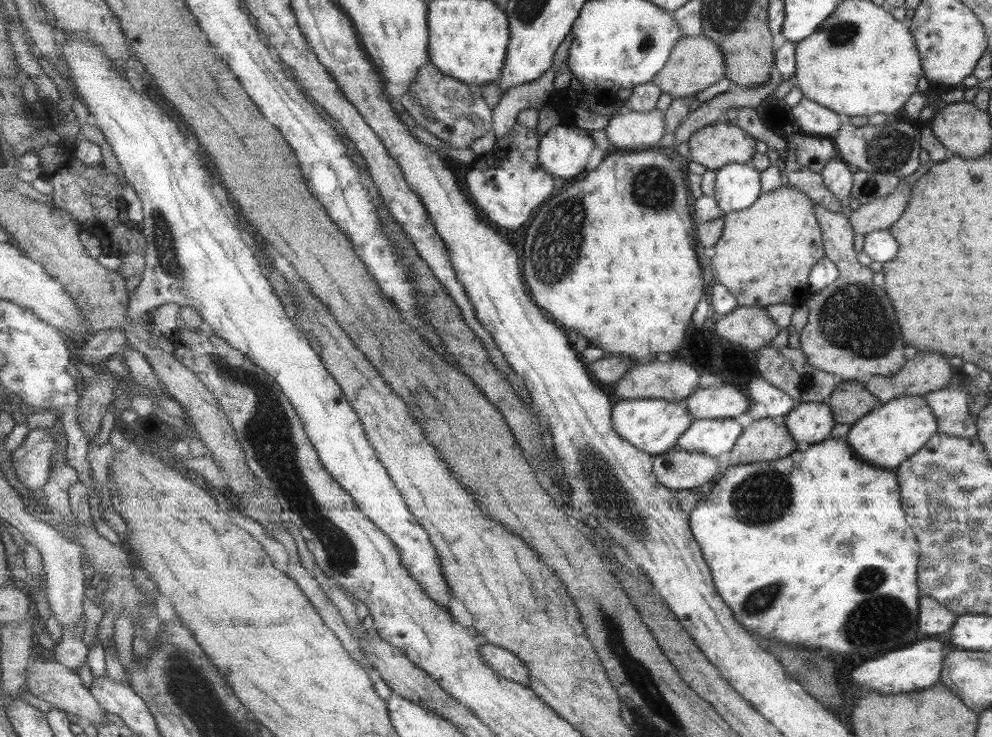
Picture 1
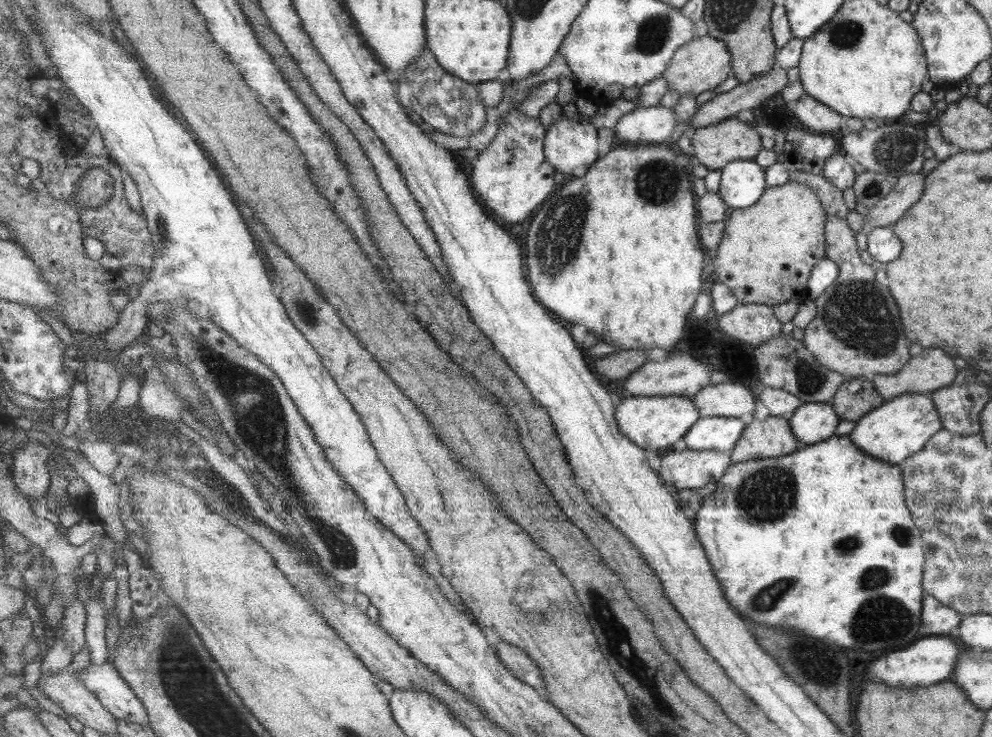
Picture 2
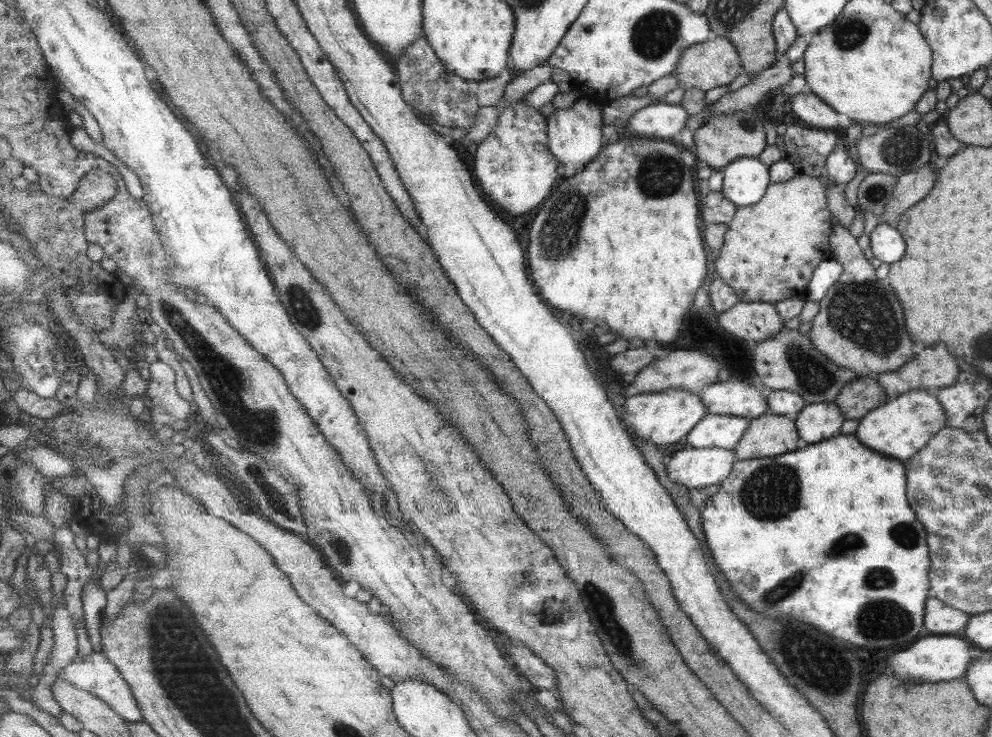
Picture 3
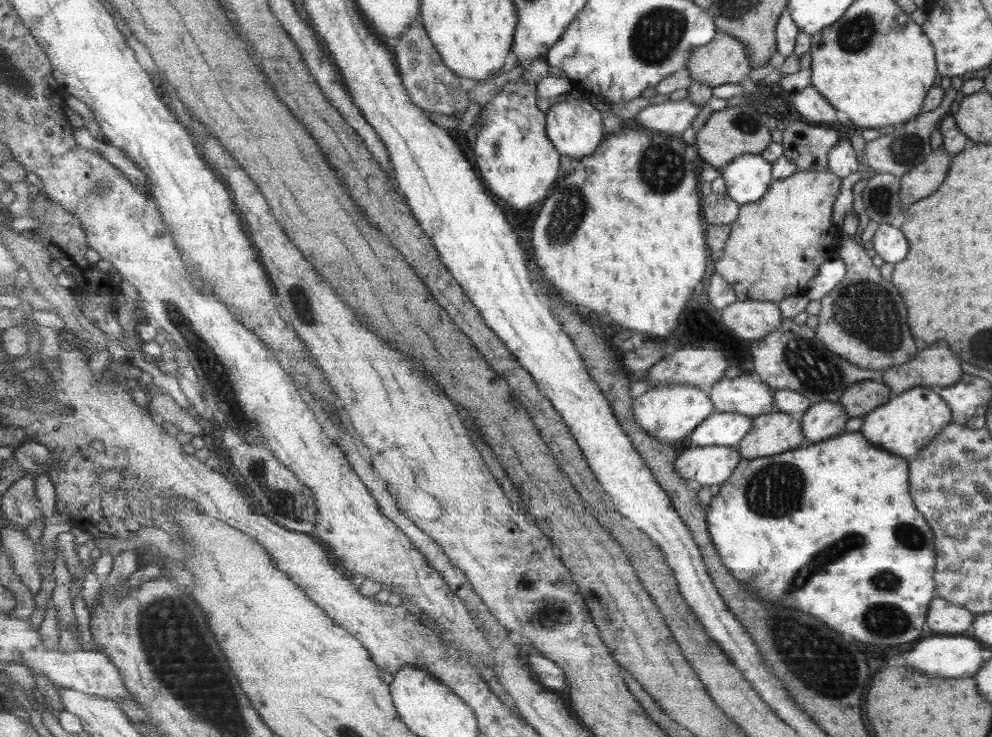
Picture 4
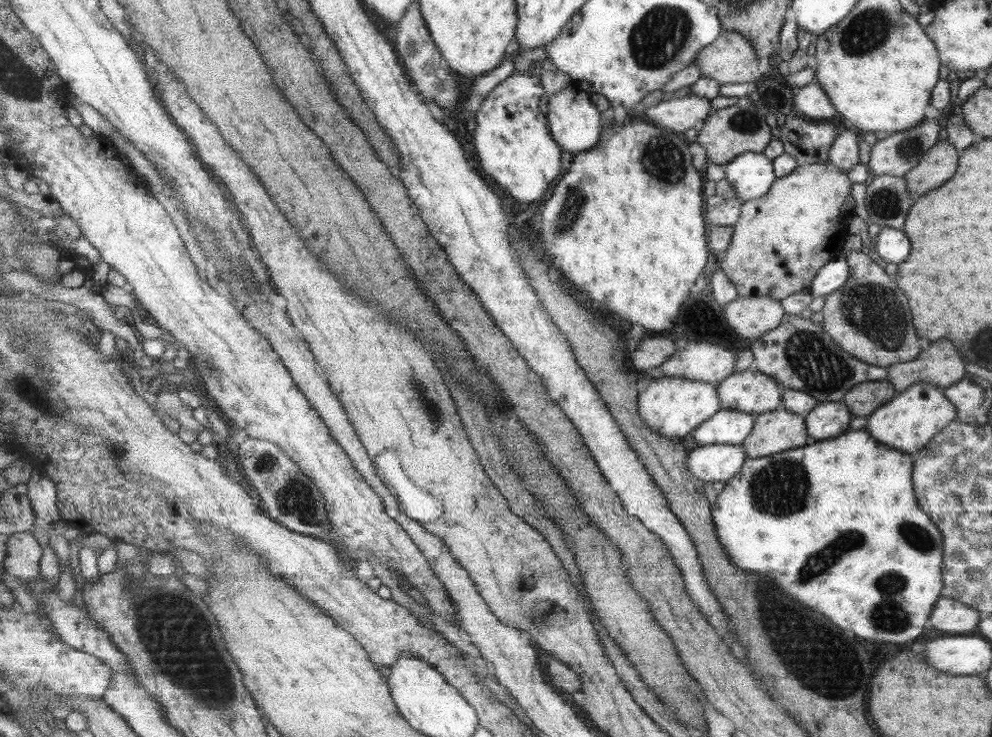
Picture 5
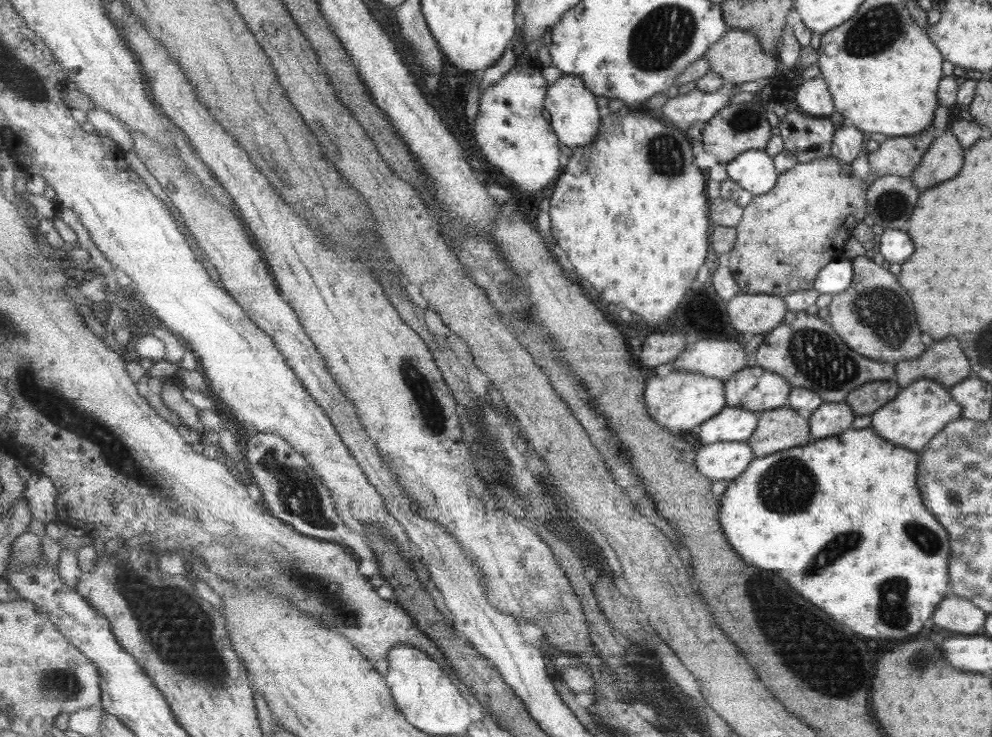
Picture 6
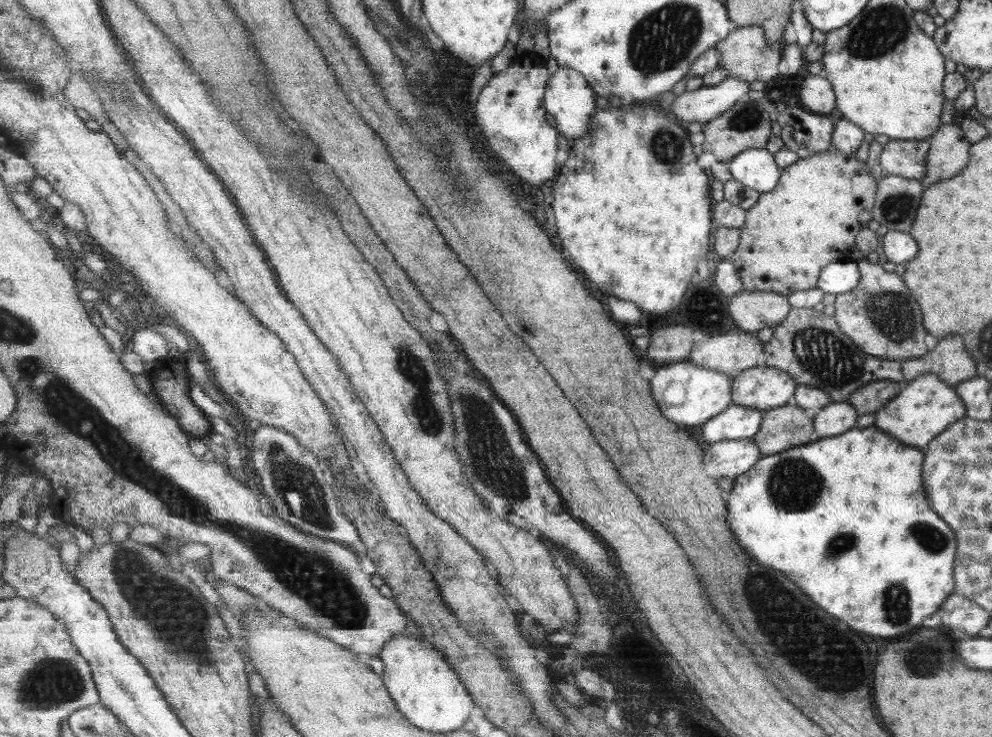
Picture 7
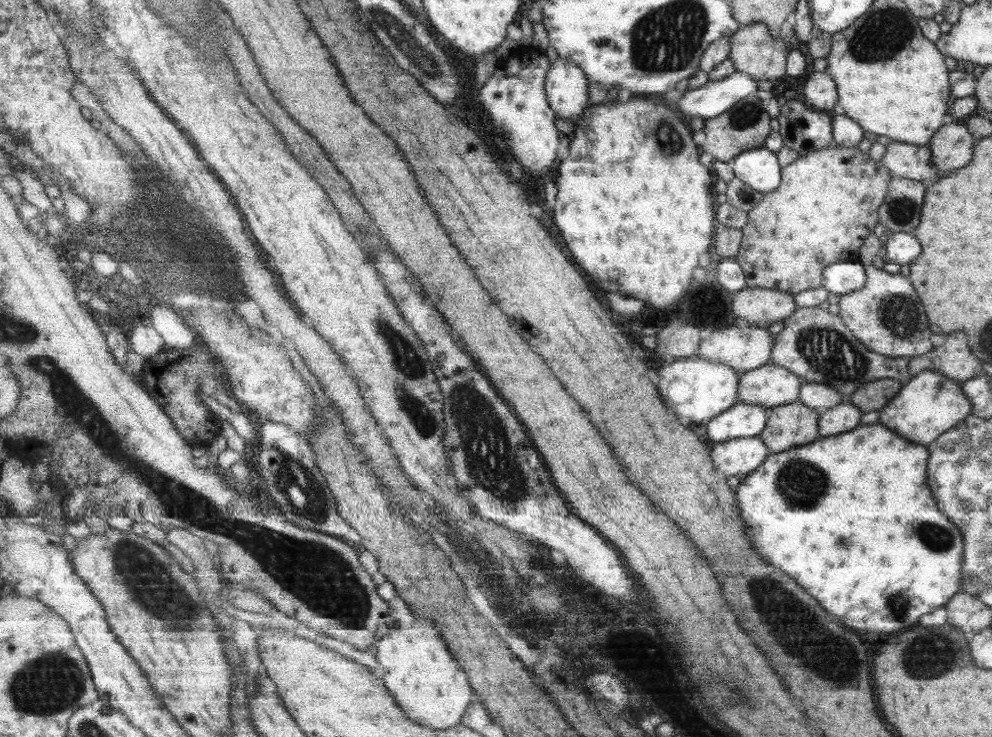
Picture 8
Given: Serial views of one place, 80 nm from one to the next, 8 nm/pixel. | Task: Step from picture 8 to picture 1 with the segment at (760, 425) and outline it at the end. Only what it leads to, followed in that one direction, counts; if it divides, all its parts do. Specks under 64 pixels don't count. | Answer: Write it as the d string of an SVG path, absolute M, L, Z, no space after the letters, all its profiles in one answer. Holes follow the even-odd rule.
M735 418L695 419L679 439L678 445L681 450L687 452L719 458L721 454L730 453L735 448L743 431L743 426Z

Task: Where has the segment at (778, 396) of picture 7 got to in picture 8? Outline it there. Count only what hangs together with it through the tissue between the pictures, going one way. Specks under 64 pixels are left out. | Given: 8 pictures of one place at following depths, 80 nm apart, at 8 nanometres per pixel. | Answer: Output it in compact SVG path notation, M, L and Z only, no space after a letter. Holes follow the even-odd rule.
M772 363L740 376L738 400L771 410L797 399L802 383L793 373Z

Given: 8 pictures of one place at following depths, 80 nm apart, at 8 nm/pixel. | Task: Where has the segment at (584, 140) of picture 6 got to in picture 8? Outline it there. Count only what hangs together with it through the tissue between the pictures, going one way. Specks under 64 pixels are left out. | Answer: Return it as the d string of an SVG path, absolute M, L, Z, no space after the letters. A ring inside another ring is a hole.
M557 57L557 62L552 65L546 80L546 91L550 105L562 120L572 120L577 123L580 116L586 114L590 107L590 79L581 66L566 58Z

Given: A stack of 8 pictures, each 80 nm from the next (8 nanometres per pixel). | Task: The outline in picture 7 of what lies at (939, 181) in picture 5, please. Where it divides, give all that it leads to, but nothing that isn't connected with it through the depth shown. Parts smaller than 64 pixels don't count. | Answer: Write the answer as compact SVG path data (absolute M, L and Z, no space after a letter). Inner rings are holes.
M952 123L940 124L928 141L930 148L926 154L926 173L919 180L924 189L953 178L969 160L970 143L959 127Z

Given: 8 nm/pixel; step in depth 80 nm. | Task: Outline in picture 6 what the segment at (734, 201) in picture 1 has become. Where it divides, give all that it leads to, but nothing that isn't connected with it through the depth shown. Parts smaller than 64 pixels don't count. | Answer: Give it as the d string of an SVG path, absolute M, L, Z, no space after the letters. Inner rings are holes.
M749 150L731 161L727 168L730 179L755 197L770 193L778 180L772 155L766 151Z

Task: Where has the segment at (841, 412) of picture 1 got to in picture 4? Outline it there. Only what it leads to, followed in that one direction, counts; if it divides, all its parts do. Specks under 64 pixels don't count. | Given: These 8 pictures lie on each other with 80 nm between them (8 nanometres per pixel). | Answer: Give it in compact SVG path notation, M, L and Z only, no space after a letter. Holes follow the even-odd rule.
M880 379L857 381L838 398L849 418L863 419L891 399L890 388Z

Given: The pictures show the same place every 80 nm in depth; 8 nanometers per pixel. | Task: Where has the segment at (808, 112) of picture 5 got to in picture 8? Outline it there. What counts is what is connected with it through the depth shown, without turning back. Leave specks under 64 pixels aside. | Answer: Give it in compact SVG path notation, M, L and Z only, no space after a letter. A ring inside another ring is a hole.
M813 71L804 81L803 104L815 111L831 111L835 100L838 100L838 96L835 96L835 85L834 79L826 71Z

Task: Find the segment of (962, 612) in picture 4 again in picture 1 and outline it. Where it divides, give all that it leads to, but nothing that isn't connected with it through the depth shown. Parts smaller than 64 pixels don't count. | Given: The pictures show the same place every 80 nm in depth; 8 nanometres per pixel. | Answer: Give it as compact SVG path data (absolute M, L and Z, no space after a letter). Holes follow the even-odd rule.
M928 596L919 597L919 630L925 634L948 632L957 620L957 614L941 606Z

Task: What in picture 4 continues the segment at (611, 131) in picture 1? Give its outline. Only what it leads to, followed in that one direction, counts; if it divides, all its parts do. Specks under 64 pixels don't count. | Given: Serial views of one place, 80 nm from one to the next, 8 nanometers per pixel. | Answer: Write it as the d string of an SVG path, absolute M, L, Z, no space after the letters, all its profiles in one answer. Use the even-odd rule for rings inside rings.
M688 98L679 101L665 101L657 105L647 105L635 116L642 128L680 136L691 127L703 106L695 106Z

